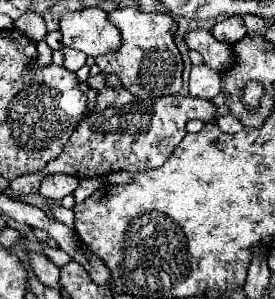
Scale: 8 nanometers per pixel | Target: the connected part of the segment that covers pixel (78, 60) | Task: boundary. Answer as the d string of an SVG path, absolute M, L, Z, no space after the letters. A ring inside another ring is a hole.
M63 47L61 51L65 53L65 61L63 61L63 67L65 67L65 69L69 69L69 71L79 71L79 69L85 65L85 59L87 59L85 53L79 53L79 51L67 49L67 47Z

